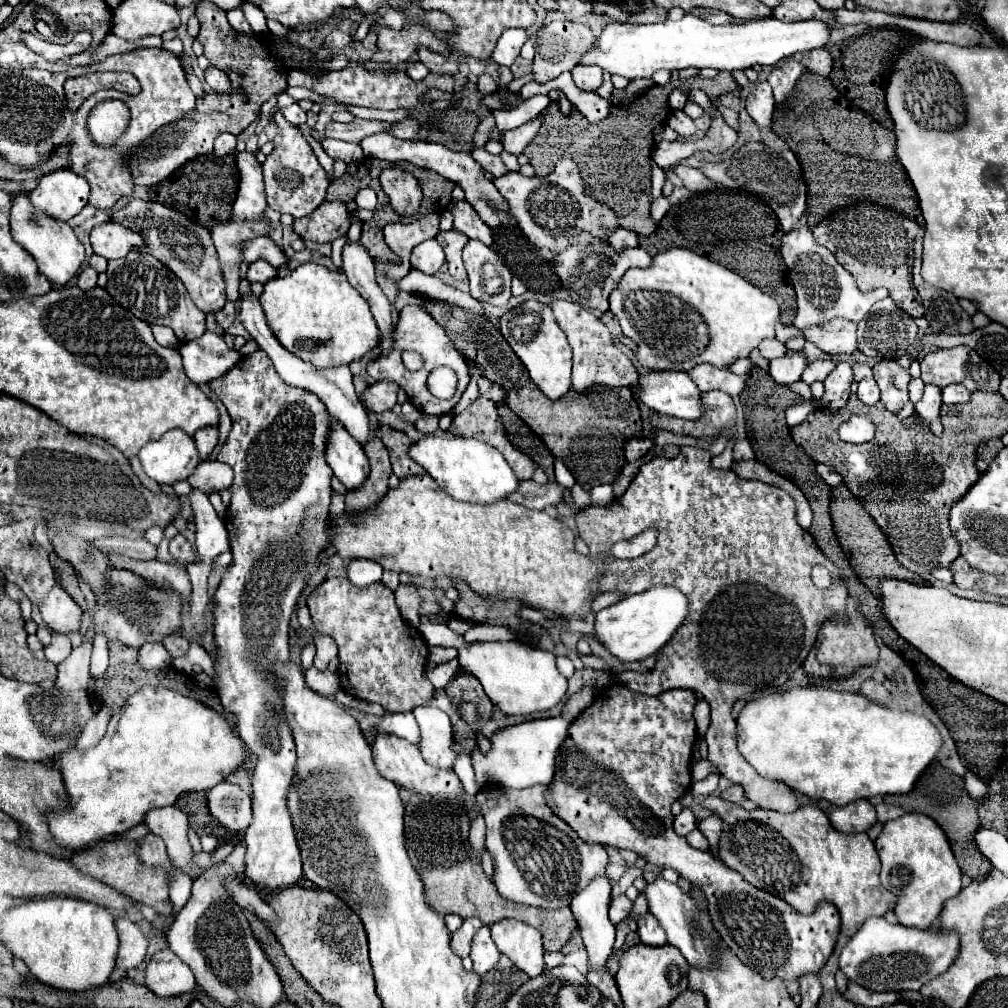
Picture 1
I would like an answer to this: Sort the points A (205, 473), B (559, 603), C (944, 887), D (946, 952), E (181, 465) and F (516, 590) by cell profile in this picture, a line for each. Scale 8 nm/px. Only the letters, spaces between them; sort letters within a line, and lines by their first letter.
A
B F
C
D
E

